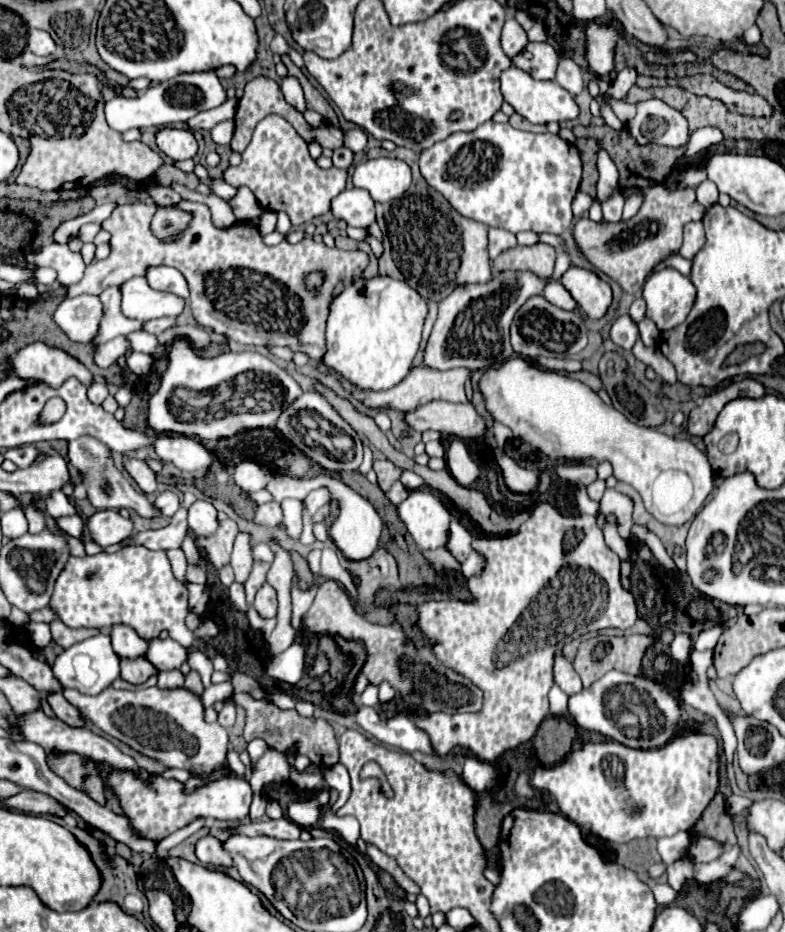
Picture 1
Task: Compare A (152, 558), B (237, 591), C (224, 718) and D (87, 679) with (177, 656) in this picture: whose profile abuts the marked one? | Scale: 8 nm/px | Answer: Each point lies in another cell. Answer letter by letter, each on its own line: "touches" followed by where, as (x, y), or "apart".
A: touches (179, 643)
B: apart
C: apart
D: apart

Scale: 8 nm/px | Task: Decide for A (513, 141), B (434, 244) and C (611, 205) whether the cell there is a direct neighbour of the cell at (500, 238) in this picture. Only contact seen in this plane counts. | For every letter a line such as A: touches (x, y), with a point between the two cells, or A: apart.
A: touches (504, 229)
B: touches (487, 246)
C: apart

